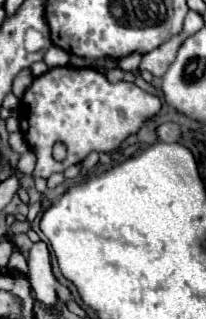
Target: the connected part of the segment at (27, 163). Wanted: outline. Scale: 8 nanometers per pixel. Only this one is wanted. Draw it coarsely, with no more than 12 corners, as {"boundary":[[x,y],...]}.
{"boundary":[[27,151],[21,155],[18,168],[23,174],[34,170],[36,156]]}

